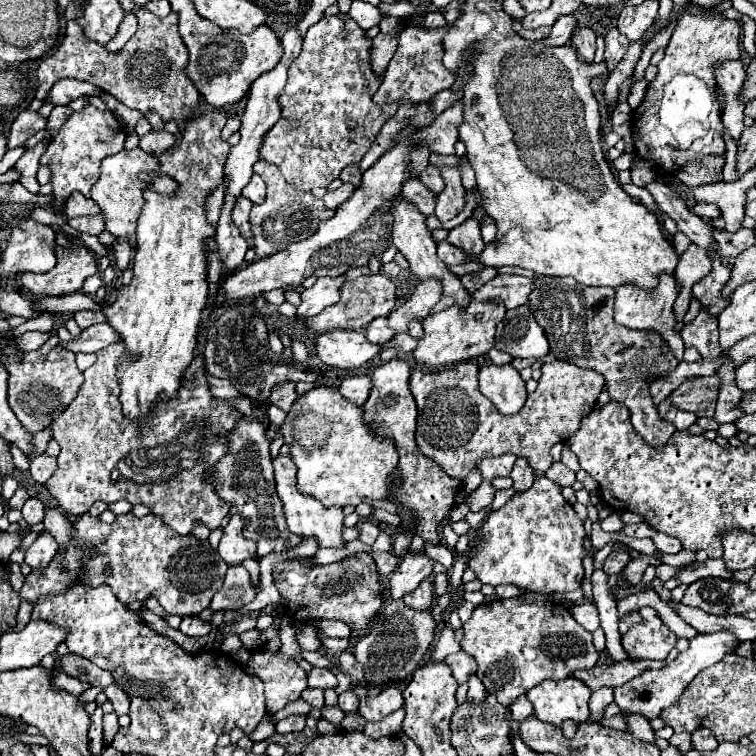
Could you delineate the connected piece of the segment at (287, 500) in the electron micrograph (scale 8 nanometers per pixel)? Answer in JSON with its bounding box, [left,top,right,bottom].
[273,455,343,547]

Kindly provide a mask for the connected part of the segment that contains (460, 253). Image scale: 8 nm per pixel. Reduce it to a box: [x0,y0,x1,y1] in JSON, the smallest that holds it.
[437,241,465,267]

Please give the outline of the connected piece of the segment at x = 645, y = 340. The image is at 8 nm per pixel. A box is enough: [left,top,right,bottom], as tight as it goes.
[527,277,679,451]

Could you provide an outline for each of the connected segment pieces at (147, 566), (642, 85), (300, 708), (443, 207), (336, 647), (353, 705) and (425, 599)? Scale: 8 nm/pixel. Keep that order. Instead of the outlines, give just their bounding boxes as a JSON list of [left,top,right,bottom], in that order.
[[19,513,227,615],[627,79,647,109],[272,698,313,721],[435,165,465,223],[319,635,349,653],[339,691,359,713],[403,577,433,611]]

